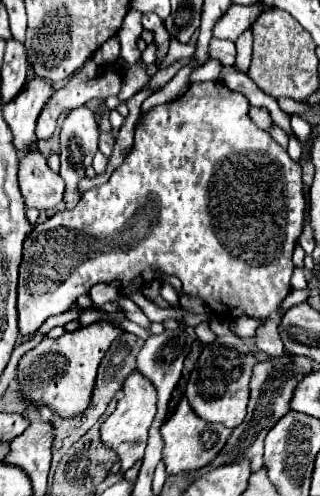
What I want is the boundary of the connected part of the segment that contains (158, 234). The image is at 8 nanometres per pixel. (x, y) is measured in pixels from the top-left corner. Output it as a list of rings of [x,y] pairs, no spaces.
[[[206,81],[206,83],[192,83],[188,93],[184,93],[180,99],[166,103],[166,105],[156,105],[140,119],[136,133],[134,133],[134,145],[128,151],[122,165],[118,165],[116,171],[110,175],[110,179],[104,185],[92,187],[88,193],[84,193],[84,197],[76,205],[76,209],[70,209],[70,211],[64,209],[64,211],[54,213],[48,221],[38,223],[32,229],[32,233],[26,237],[24,257],[22,257],[22,265],[20,265],[20,277],[18,277],[18,301],[16,301],[18,329],[20,329],[22,337],[36,333],[48,317],[68,311],[76,303],[76,297],[88,293],[90,287],[96,285],[96,283],[114,285],[118,289],[128,287],[132,283],[138,285],[138,287],[144,287],[144,285],[148,285],[150,281],[156,279],[154,269],[160,269],[166,275],[178,277],[182,281],[182,291],[186,295],[200,297],[212,309],[214,315],[220,315],[226,321],[238,319],[240,315],[264,319],[264,325],[260,325],[260,329],[256,331],[258,351],[266,353],[270,359],[290,355],[286,351],[282,339],[280,339],[278,327],[280,327],[280,321],[282,321],[282,315],[284,315],[282,301],[292,291],[292,285],[290,285],[290,277],[292,277],[292,271],[294,271],[292,253],[294,253],[296,241],[302,233],[302,219],[304,219],[302,169],[300,169],[300,163],[290,159],[290,155],[284,147],[280,147],[266,131],[258,129],[252,123],[252,119],[248,117],[248,107],[250,107],[250,103],[246,101],[246,97],[242,93],[230,91],[228,87],[224,87],[218,81]]]

